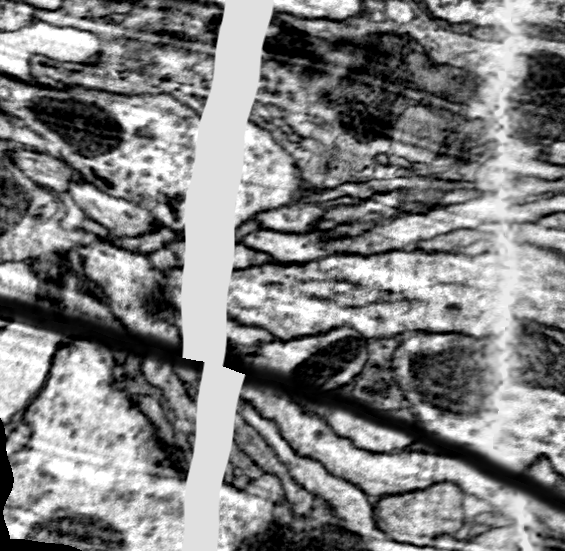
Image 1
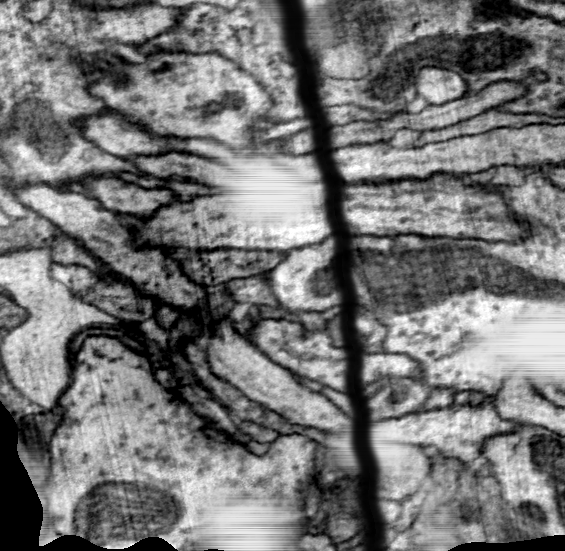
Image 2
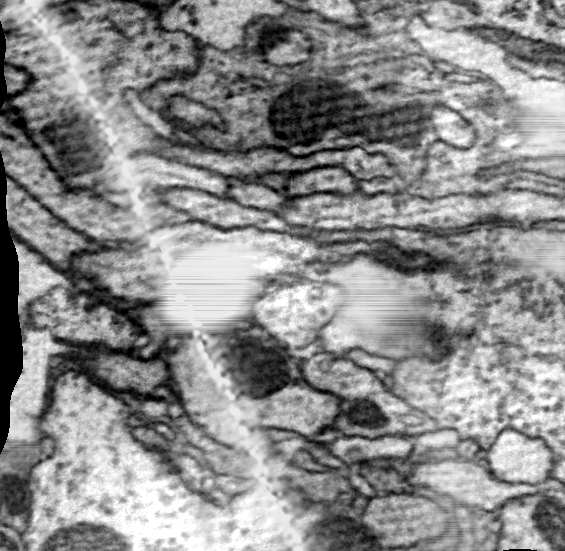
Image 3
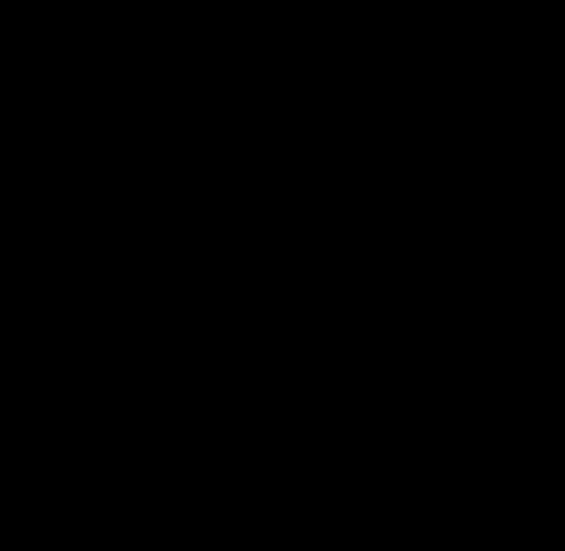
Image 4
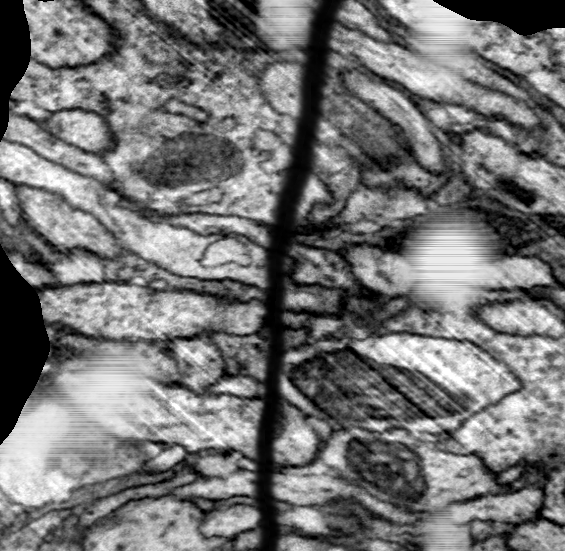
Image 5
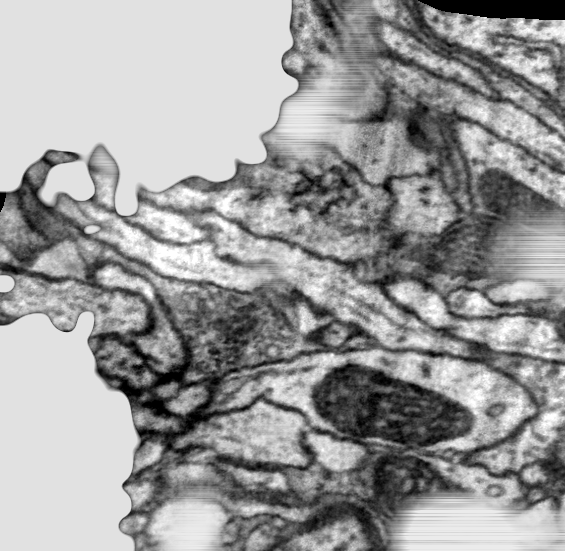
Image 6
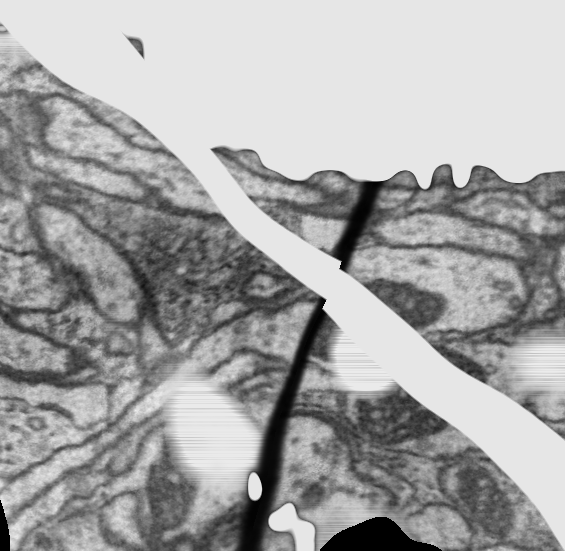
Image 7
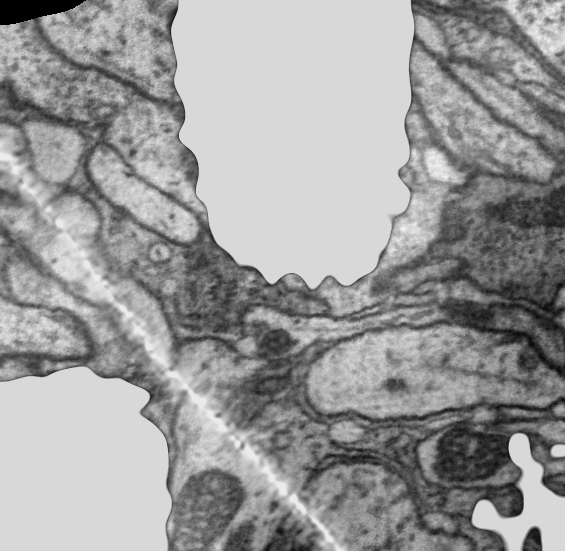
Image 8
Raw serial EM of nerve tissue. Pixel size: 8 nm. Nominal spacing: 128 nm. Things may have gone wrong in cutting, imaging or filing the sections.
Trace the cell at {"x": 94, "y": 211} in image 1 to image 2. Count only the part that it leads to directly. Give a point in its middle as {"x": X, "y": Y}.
{"x": 172, "y": 165}

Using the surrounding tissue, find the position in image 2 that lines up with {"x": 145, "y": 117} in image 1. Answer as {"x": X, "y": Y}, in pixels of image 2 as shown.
{"x": 177, "y": 59}

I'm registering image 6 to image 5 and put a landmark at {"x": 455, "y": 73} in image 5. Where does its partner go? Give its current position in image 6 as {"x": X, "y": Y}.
{"x": 476, "y": 90}

